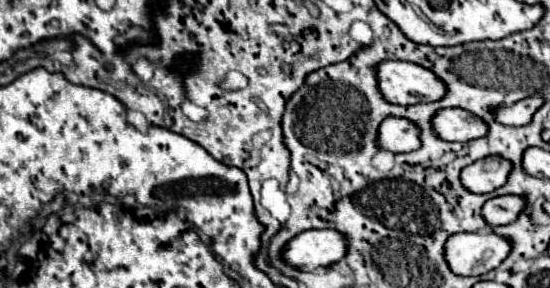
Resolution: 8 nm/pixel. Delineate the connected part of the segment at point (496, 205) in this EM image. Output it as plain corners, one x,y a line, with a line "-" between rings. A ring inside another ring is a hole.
516,195
494,197
482,205
482,217
490,227
506,225
506,223
512,223
520,215
524,205
526,201

